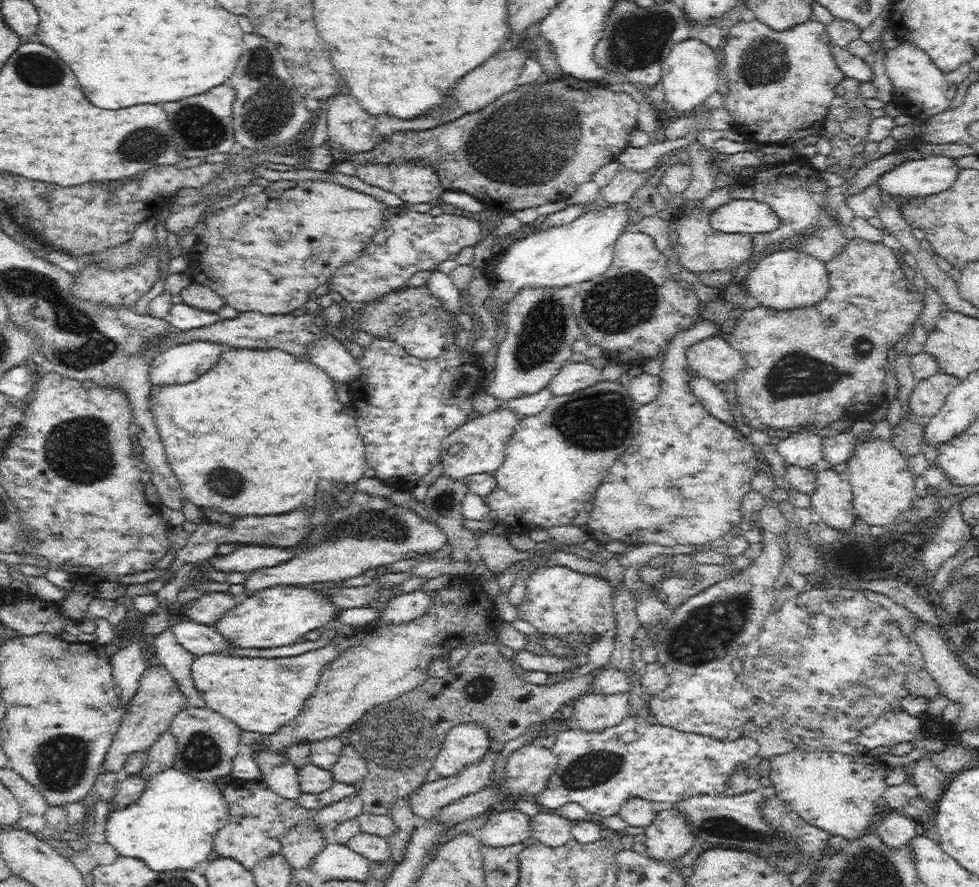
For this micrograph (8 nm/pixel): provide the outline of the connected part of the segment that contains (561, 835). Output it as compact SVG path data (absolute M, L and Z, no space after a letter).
M542 811L530 818L531 838L546 846L561 847L573 839L572 830L575 822L557 813Z

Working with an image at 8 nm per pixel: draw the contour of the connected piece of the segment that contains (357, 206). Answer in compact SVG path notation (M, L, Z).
M303 180L298 181L294 188L284 191L260 192L254 196L244 196L242 200L238 200L234 206L226 206L226 208L217 209L211 215L207 216L205 222L206 229L202 234L202 242L204 242L204 256L200 256L202 262L202 276L192 276L193 282L200 285L210 287L214 292L217 292L223 299L226 305L236 308L239 312L260 312L262 314L289 314L296 310L304 311L304 305L309 301L308 296L316 290L318 286L326 284L329 278L333 275L336 269L344 264L350 264L352 260L356 260L362 251L368 246L368 242L372 240L372 236L383 225L387 206L376 200L368 194L350 190L346 186L332 183L329 180Z

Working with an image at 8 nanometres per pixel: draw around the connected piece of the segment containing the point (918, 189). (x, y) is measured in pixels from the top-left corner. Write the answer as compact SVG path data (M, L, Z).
M910 155L894 168L884 172L878 178L878 187L880 191L890 194L894 197L904 197L914 199L918 197L927 197L946 190L956 182L959 168L956 167L954 159L942 155Z

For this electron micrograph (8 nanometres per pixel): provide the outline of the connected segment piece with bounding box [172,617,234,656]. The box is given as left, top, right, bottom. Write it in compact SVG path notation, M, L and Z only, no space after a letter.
M183 617L172 627L172 632L178 643L195 656L214 653L226 655L230 648L234 648L215 627L209 627Z

